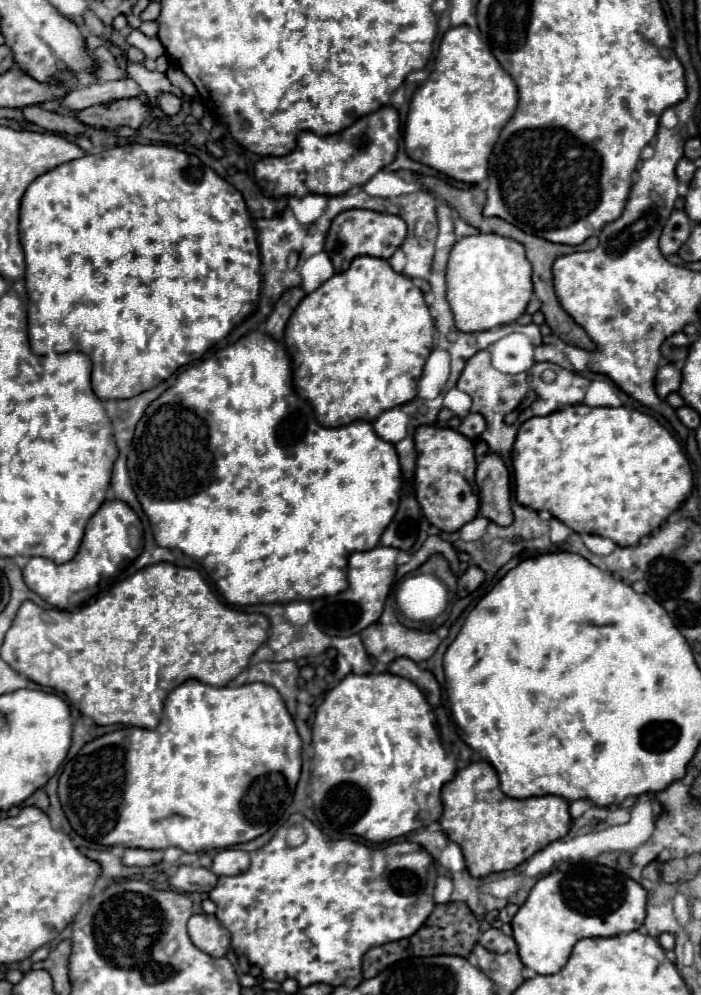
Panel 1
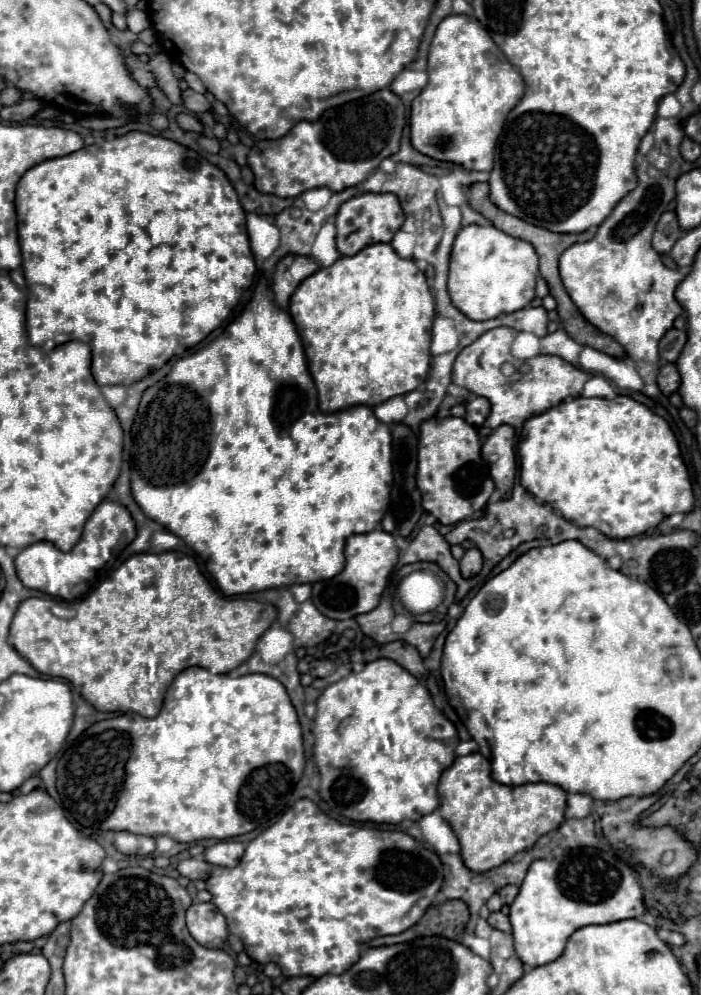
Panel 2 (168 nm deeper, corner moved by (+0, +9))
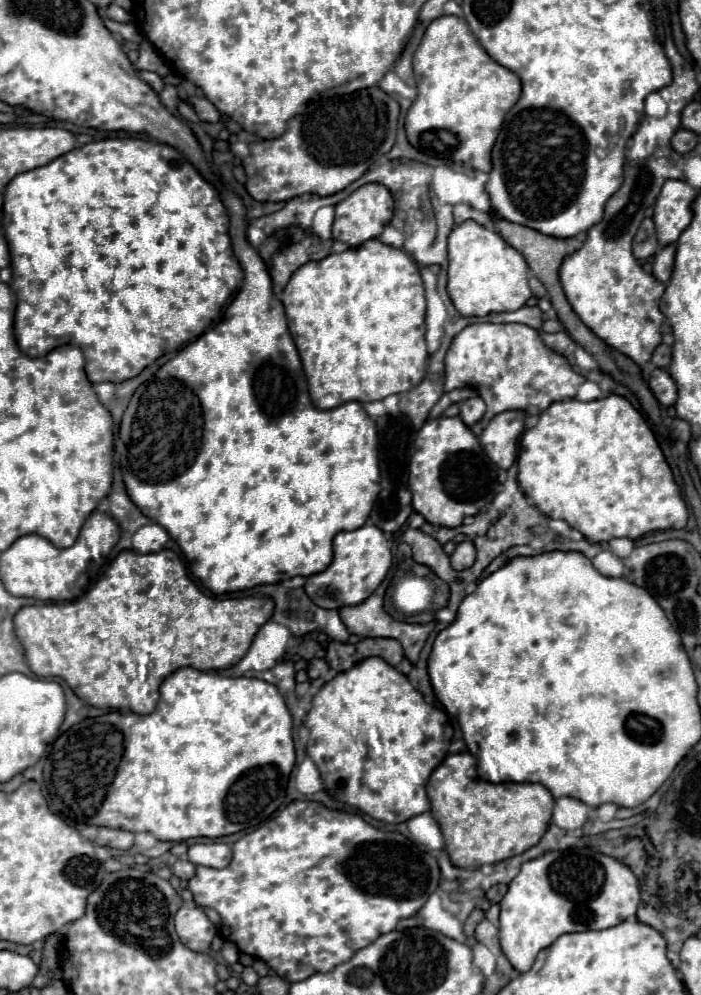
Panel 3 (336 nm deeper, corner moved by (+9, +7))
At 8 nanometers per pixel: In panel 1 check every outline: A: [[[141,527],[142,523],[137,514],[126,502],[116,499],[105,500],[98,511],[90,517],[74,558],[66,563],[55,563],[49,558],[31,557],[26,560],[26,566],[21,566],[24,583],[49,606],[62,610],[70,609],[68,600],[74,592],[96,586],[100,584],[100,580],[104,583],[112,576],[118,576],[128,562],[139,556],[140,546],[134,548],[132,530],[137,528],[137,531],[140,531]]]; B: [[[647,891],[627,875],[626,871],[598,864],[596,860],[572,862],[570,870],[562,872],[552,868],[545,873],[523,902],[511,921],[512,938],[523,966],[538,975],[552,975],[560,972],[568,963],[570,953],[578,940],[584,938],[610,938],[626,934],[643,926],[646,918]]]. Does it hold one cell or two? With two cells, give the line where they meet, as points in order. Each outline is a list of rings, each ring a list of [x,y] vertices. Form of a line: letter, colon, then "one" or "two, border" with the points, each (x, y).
A: one
B: one

